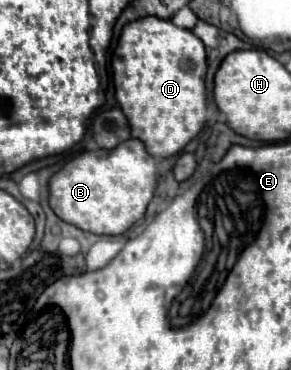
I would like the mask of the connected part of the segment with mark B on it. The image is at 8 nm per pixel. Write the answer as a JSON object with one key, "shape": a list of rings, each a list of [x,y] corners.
{"shape":[[[136,138],[112,150],[84,152],[50,178],[50,208],[68,224],[100,236],[124,234],[146,214],[158,182],[156,162]]]}

